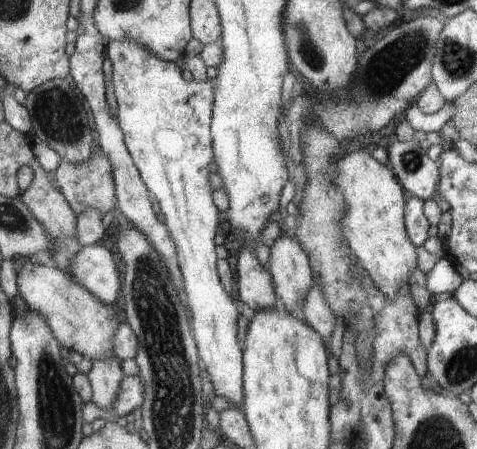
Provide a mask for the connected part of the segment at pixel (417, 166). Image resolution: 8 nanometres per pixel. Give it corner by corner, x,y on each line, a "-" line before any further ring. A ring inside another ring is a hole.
395,141
388,149
387,164
407,196
426,202
438,193
437,158
423,150
418,142

